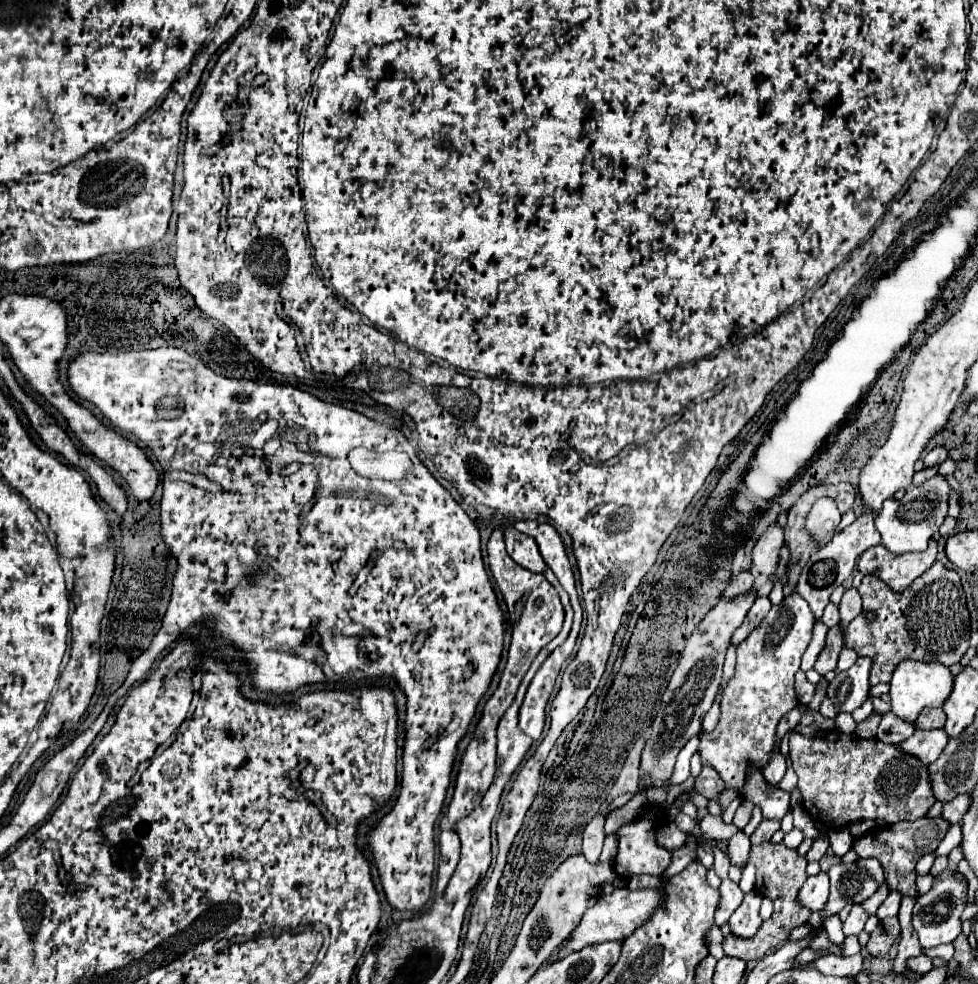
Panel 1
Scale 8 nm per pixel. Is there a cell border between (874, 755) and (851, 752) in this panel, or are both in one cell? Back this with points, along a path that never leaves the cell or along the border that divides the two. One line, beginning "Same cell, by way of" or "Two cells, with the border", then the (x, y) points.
Same cell, by way of (862, 751)

